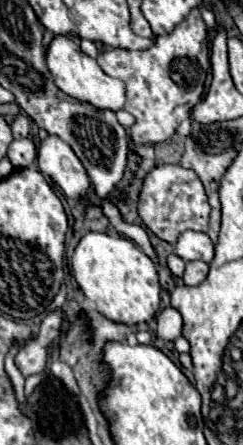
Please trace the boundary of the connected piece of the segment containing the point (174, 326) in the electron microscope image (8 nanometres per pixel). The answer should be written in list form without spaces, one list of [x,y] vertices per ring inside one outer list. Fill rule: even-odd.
[[[173,307],[163,309],[161,315],[157,317],[157,335],[165,341],[175,341],[177,337],[181,337],[181,329],[183,329],[181,315]]]

